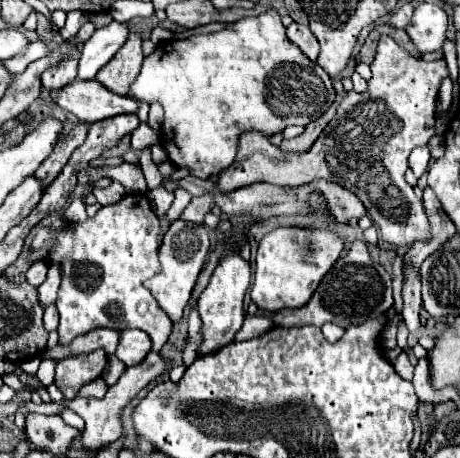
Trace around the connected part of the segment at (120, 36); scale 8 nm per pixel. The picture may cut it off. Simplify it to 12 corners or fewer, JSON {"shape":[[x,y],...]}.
{"shape":[[112,21],[82,45],[78,79],[96,73],[126,43],[132,29]]}

